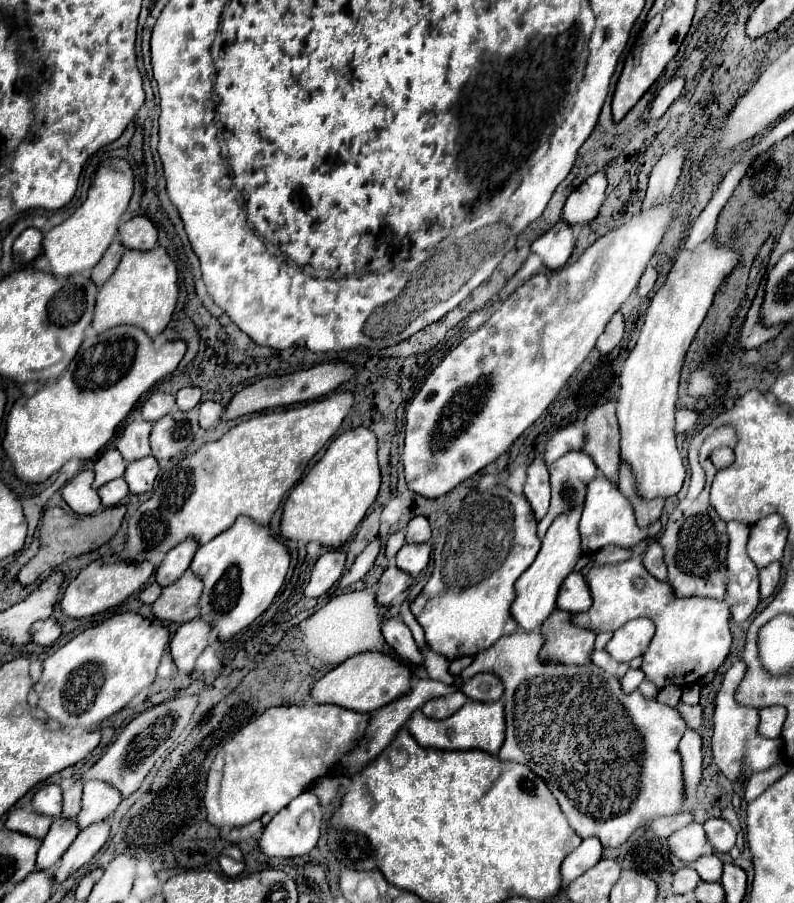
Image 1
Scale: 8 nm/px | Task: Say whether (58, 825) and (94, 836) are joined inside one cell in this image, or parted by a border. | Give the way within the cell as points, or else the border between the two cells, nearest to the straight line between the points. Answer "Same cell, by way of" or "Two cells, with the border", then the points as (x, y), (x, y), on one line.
Two cells, with the border (50, 872), (58, 865), (63, 853), (73, 844), (73, 841), (75, 841), (80, 832)

